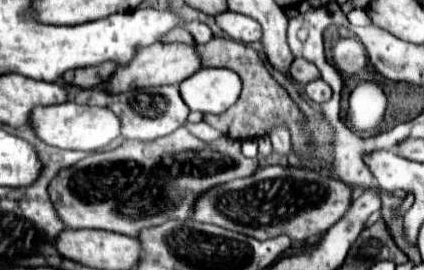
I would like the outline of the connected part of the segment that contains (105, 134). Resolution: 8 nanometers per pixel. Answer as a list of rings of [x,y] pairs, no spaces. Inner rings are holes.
[[[66,101],[60,105],[48,105],[48,107],[36,107],[30,115],[30,127],[32,131],[48,145],[58,149],[78,149],[78,151],[100,151],[110,141],[120,137],[120,119],[108,111],[88,105],[78,105],[74,101]]]

